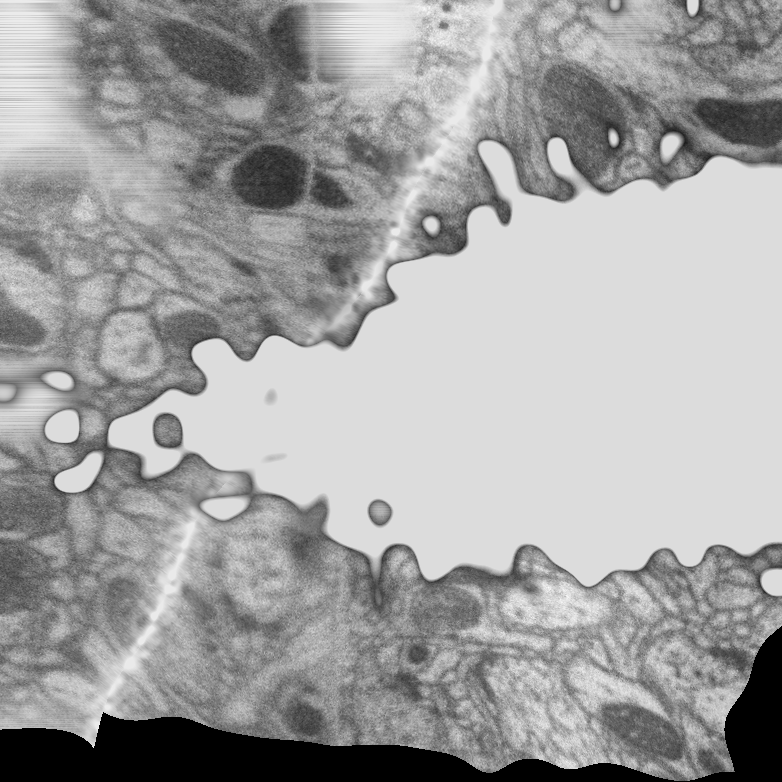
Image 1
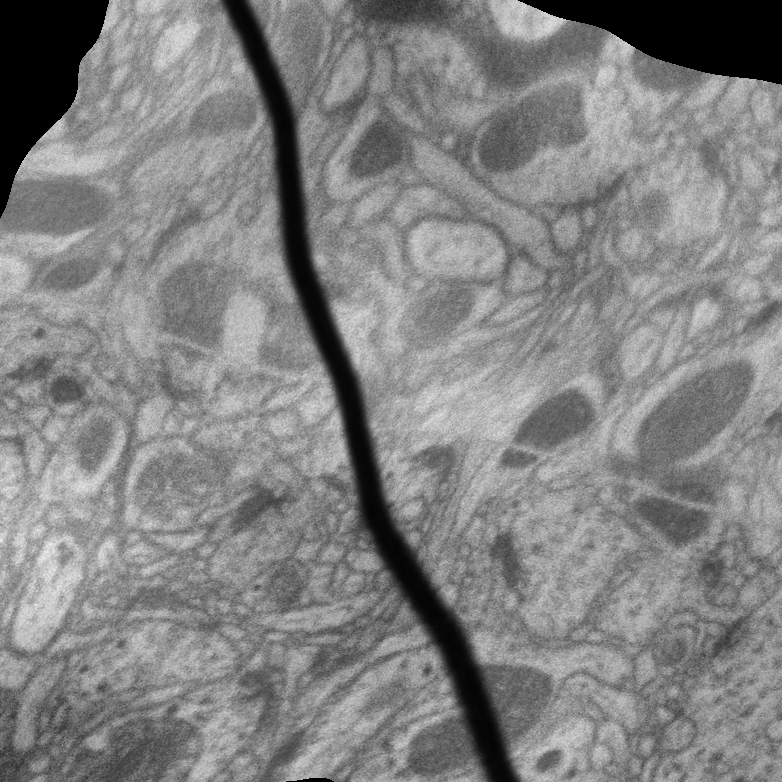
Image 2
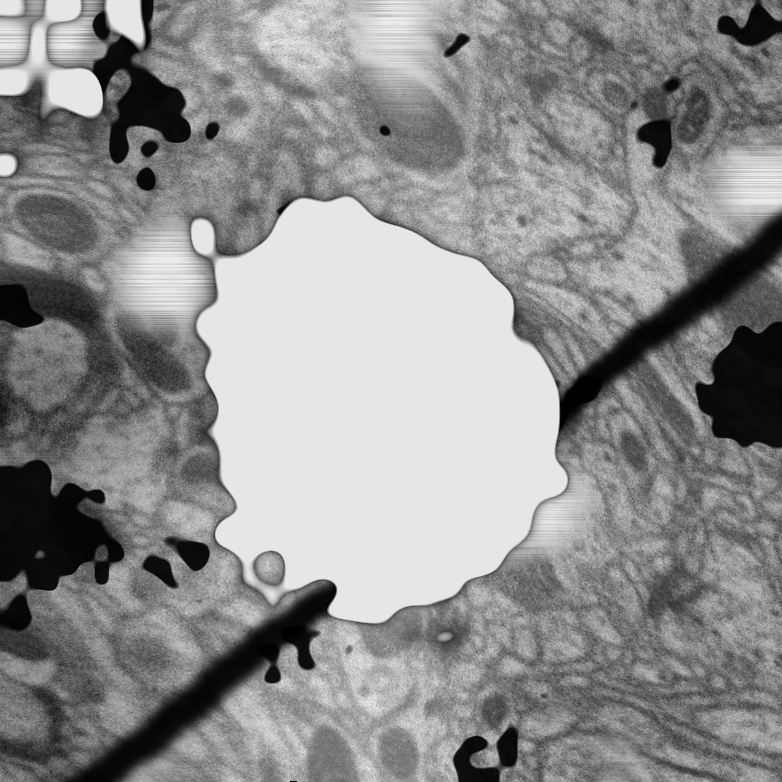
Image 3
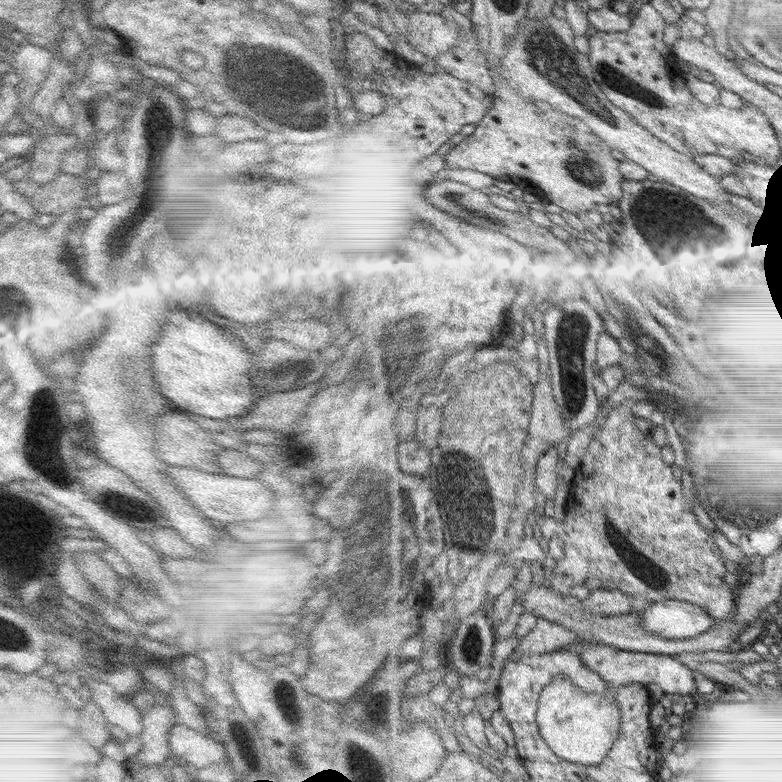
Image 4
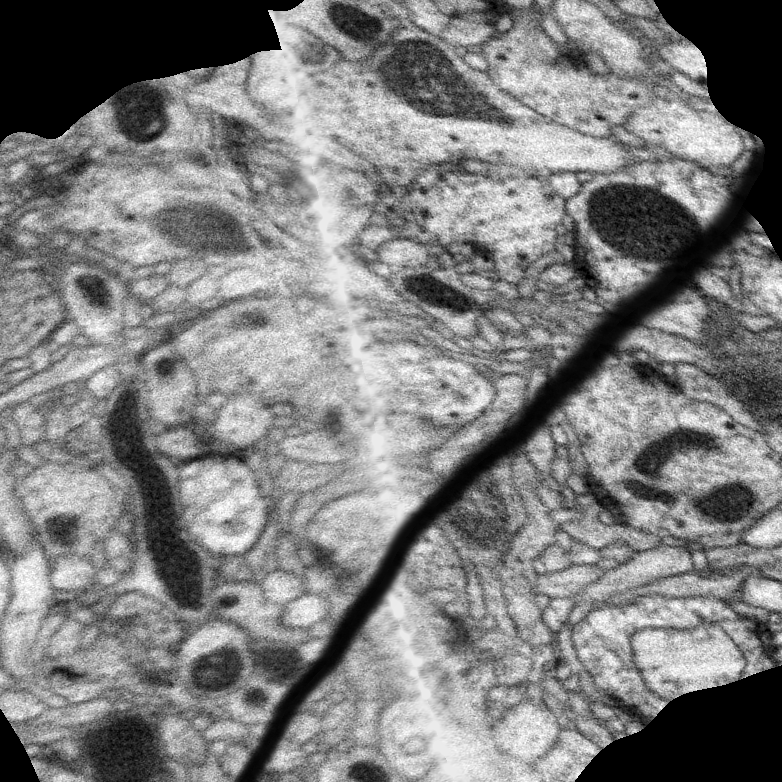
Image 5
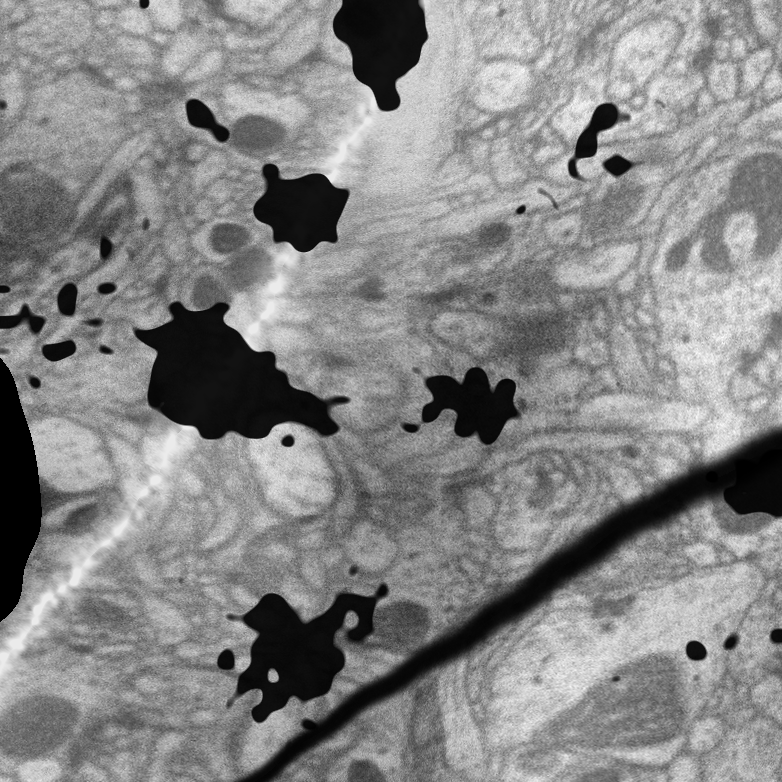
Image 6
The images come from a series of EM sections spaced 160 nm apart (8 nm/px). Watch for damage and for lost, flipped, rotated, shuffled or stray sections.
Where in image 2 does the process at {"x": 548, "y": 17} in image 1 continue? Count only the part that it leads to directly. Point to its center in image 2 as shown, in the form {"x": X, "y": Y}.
{"x": 611, "y": 733}

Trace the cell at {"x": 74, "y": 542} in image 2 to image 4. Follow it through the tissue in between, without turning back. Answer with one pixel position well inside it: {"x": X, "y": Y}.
{"x": 672, "y": 619}

